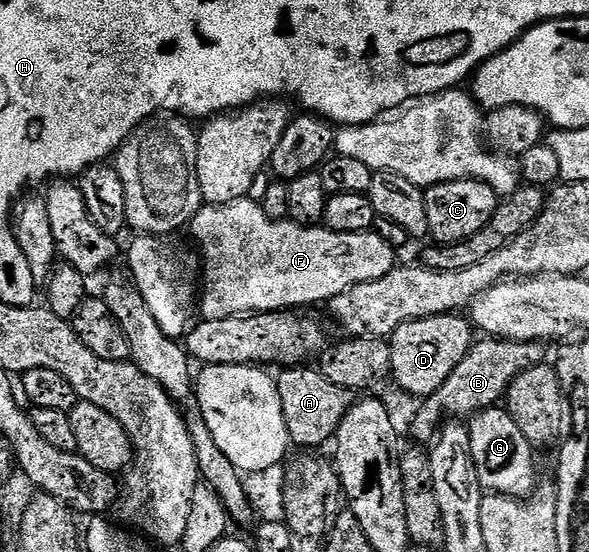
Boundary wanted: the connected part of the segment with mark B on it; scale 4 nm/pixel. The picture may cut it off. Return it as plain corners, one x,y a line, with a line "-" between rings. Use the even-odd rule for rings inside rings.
477,339
466,358
462,358
462,362
454,366
454,374
450,374
450,378
442,382
440,389
423,401
424,408
417,410
416,417
412,420
413,438
426,439
428,428
432,434
439,433
445,418
471,418
477,412
497,407
507,397
508,387
514,382
514,378
518,378
518,374
549,359
548,348
547,343
538,340

